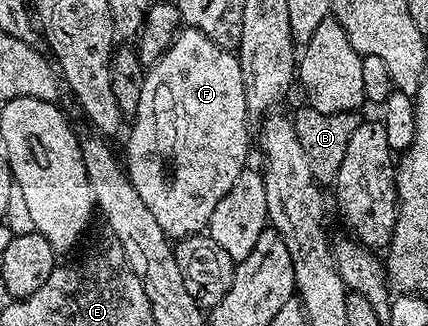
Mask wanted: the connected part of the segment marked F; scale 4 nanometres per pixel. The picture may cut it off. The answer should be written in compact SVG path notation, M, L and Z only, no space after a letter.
M186 27L178 33L174 41L164 51L164 55L160 60L149 66L147 73L150 74L141 78L140 107L134 118L132 118L134 130L131 131L130 142L126 145L124 167L136 193L144 201L144 206L148 207L148 210L155 216L157 223L159 223L167 237L170 239L193 237L201 234L209 226L212 211L216 211L216 203L220 203L220 199L224 199L224 195L228 195L232 183L236 183L236 179L248 165L246 156L250 153L250 145L252 149L252 129L250 133L249 119L251 120L251 118L248 116L246 107L246 88L242 78L242 68L237 56L231 50L224 49L212 39L208 39L199 29Z

